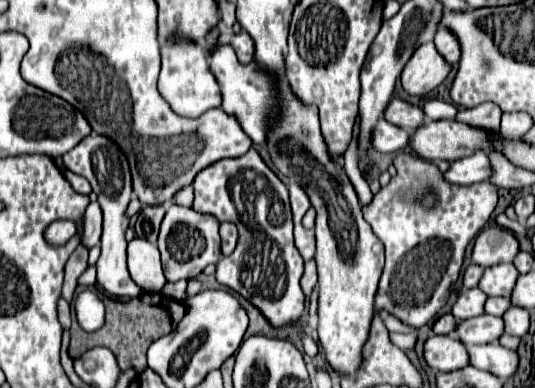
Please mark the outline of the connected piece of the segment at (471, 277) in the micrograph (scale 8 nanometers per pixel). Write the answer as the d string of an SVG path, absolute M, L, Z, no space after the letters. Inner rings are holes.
M475 263L469 265L469 267L465 269L465 275L463 275L463 285L465 285L465 287L477 287L481 275L483 275L483 267L481 267L481 265L475 265Z

